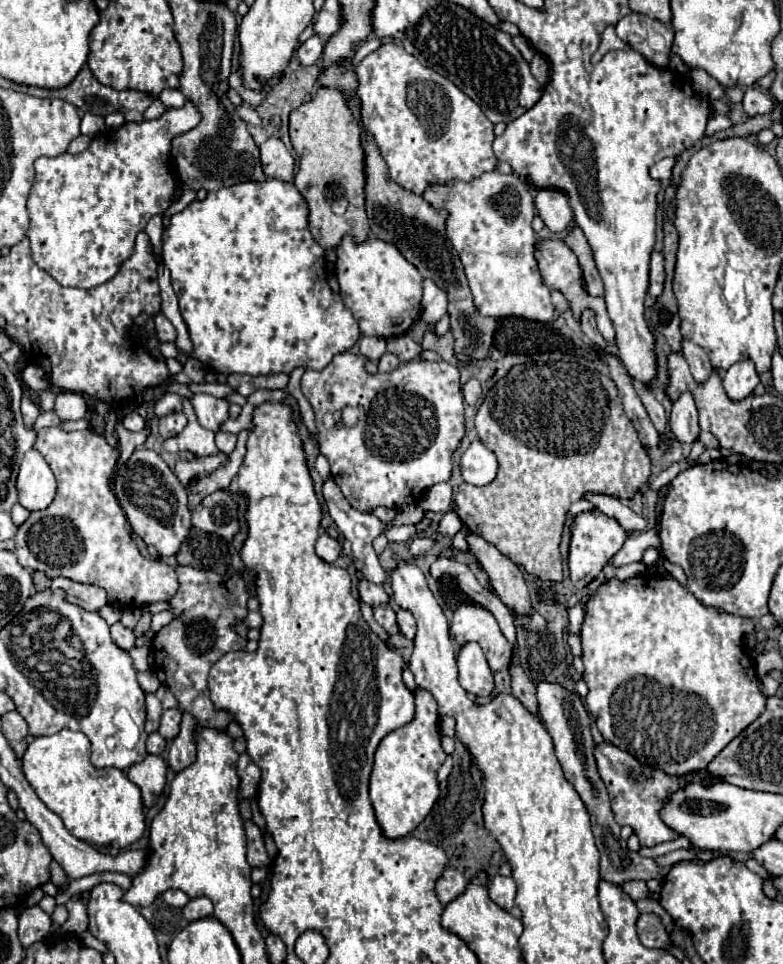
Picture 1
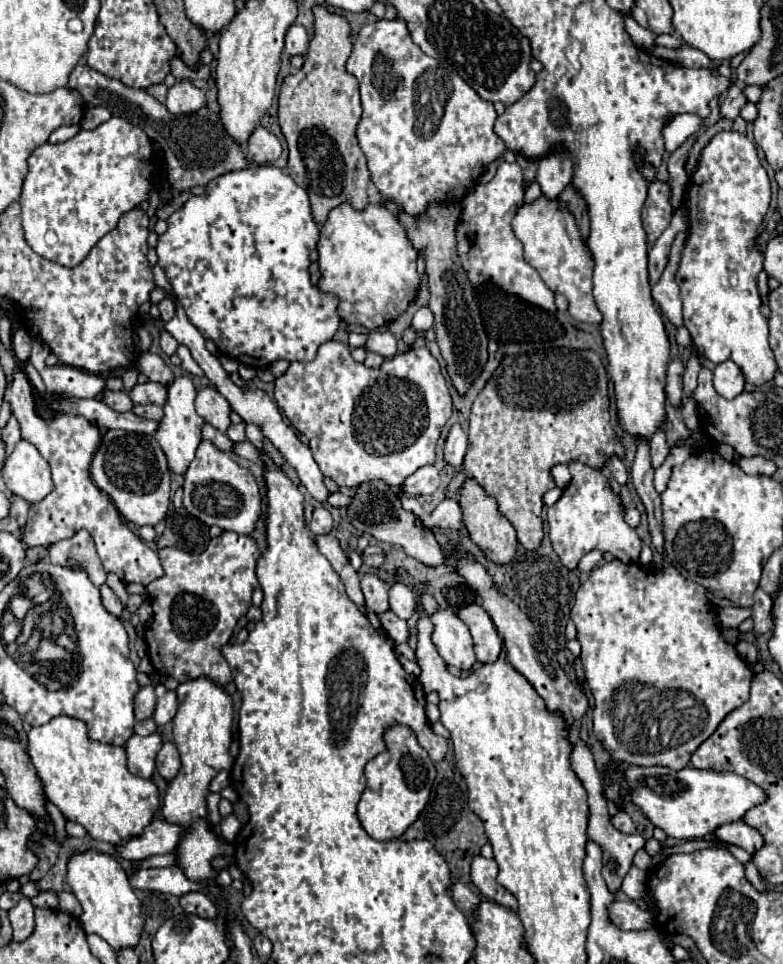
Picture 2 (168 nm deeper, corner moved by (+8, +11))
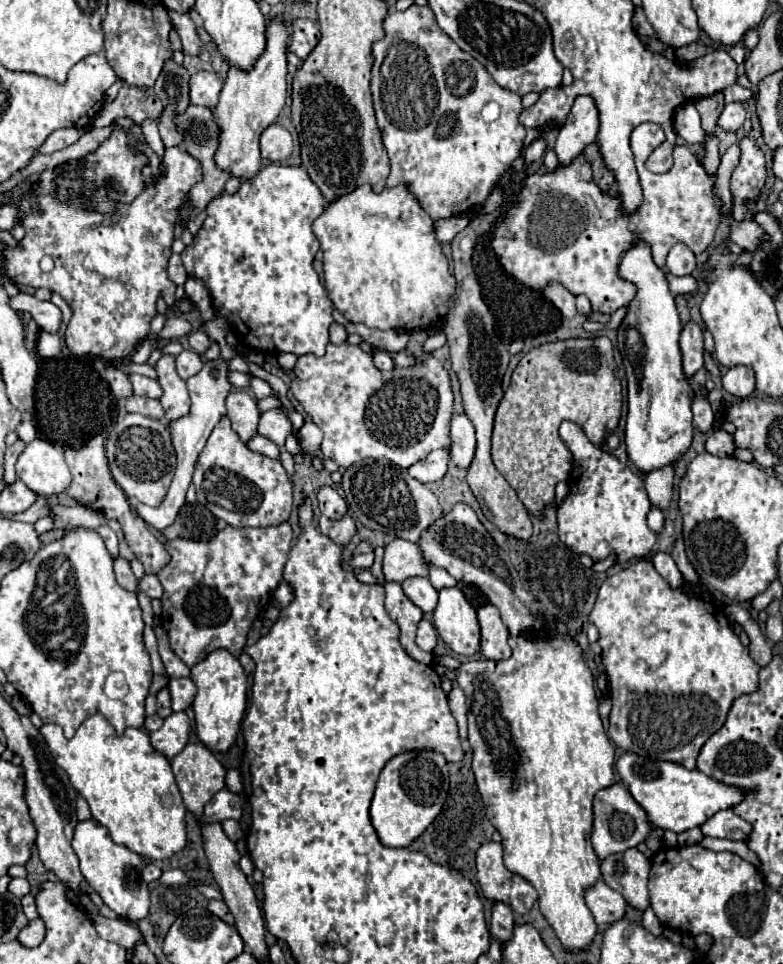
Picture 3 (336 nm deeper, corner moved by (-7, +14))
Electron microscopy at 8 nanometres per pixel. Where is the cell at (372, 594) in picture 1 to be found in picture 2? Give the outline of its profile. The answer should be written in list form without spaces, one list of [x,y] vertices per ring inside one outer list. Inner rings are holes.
[[[365,574],[361,578],[361,590],[363,590],[369,610],[385,612],[389,608],[389,602],[387,602],[389,586],[377,574]]]

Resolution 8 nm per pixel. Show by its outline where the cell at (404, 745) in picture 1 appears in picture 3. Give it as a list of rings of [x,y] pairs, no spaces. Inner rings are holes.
[[[408,751],[392,757],[380,773],[370,805],[370,819],[378,839],[386,847],[408,847],[442,811],[448,795],[448,765],[436,751]]]

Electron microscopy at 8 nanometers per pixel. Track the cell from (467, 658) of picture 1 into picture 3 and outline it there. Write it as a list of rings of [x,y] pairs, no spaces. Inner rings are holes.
[[[444,587],[438,591],[434,627],[454,653],[476,655],[480,651],[480,627],[476,611],[458,587]]]

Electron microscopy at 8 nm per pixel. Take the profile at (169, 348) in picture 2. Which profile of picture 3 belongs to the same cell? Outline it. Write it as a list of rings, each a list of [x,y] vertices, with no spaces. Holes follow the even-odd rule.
[[[196,331],[196,333],[188,335],[188,343],[190,343],[190,349],[194,349],[200,355],[204,355],[206,349],[210,347],[210,337],[204,331]]]

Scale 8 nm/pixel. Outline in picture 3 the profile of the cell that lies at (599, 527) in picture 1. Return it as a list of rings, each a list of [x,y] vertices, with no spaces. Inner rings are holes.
[[[562,421],[560,439],[570,449],[572,459],[574,459],[568,495],[558,505],[558,535],[560,535],[560,541],[566,543],[574,553],[586,553],[594,561],[604,561],[610,553],[616,555],[618,563],[626,563],[630,559],[646,557],[656,543],[656,533],[650,531],[648,525],[646,525],[646,515],[652,509],[652,503],[648,501],[644,481],[640,479],[640,475],[632,473],[632,469],[628,465],[620,463],[608,449],[590,443],[588,437],[584,435],[584,429],[578,423]]]

